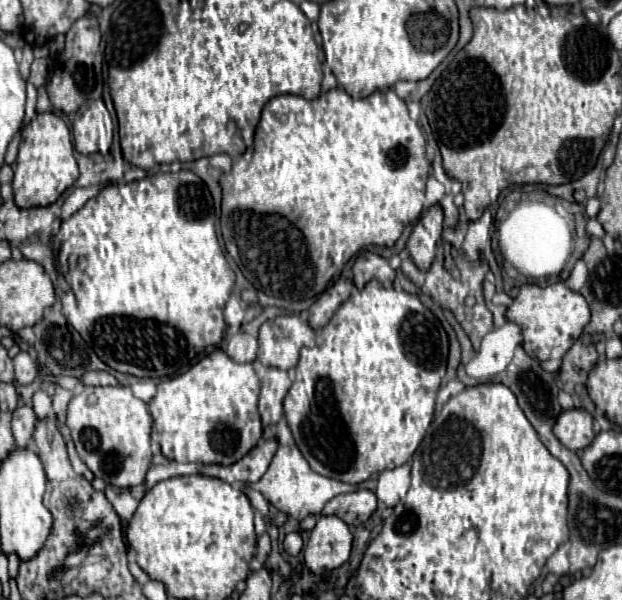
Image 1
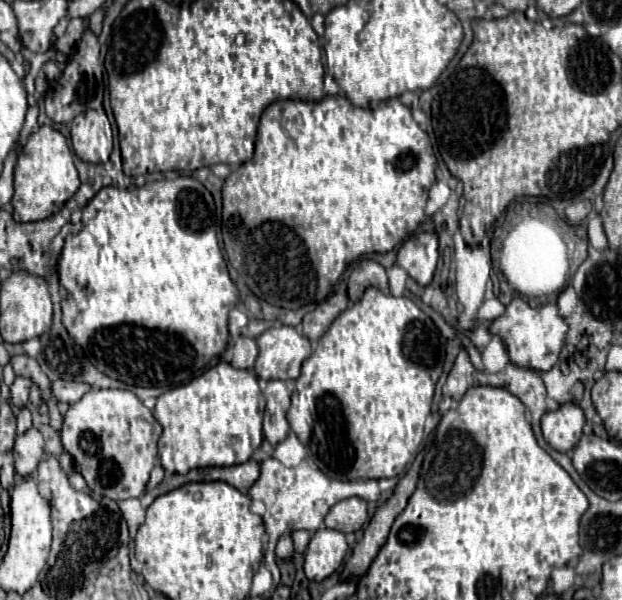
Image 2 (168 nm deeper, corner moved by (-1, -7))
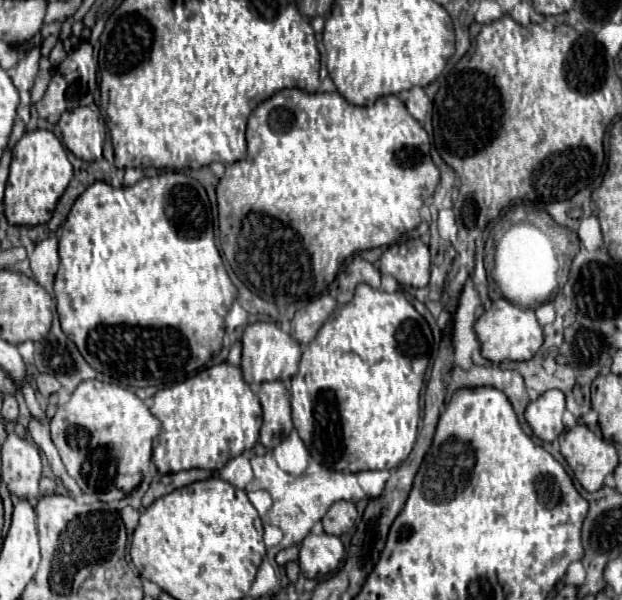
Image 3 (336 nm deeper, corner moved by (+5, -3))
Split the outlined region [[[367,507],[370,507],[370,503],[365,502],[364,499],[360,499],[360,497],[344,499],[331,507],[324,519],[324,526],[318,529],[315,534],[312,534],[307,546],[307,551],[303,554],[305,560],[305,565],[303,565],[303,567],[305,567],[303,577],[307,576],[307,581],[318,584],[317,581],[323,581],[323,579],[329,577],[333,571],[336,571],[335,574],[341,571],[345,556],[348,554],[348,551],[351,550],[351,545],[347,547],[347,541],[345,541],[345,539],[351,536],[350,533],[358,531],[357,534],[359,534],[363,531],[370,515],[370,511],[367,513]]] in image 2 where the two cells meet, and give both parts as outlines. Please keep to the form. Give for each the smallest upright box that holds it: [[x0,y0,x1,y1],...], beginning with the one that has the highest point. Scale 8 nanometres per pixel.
[[324,497,370,536],[303,526,351,584]]

